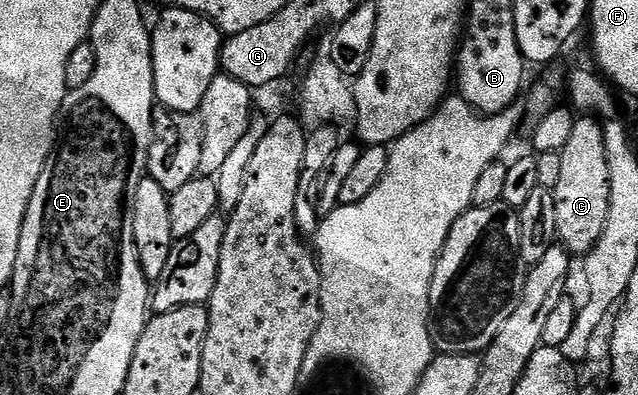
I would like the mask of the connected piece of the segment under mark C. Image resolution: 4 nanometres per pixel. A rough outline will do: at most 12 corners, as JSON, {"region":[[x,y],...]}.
{"region":[[575,120],[554,187],[556,231],[591,253],[610,202],[608,137]]}

